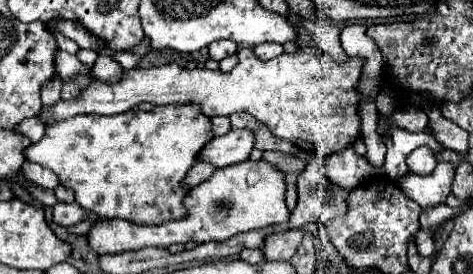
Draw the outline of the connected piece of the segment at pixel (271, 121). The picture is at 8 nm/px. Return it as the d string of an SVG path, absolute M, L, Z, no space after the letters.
M250 47L240 49L236 55L238 63L230 73L210 69L188 71L176 63L130 69L116 85L94 81L76 101L60 101L50 113L42 109L40 119L50 123L52 119L60 121L82 113L118 115L148 101L152 105L198 105L206 117L246 111L266 123L276 137L286 139L316 157L328 157L358 139L360 95L356 85L362 75L362 59L348 59L340 65L318 47L304 47L294 55L284 53L270 61L260 61Z

